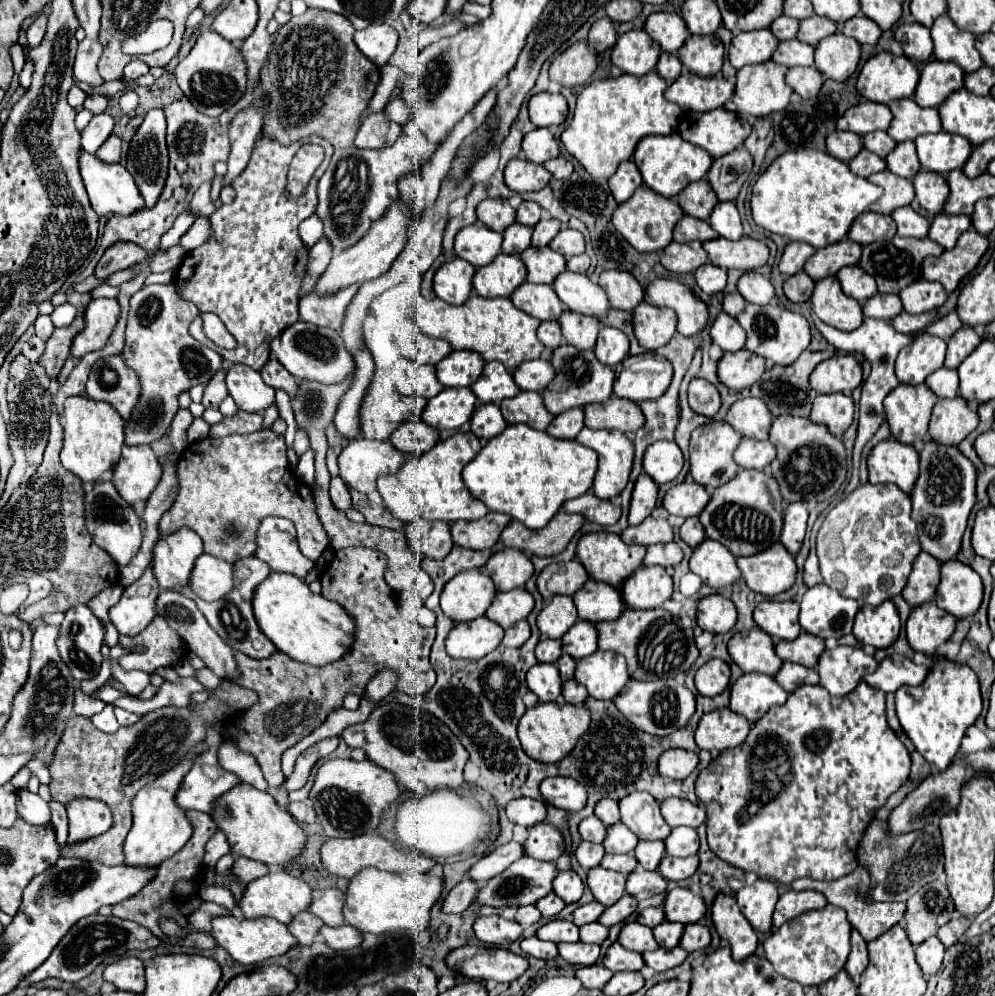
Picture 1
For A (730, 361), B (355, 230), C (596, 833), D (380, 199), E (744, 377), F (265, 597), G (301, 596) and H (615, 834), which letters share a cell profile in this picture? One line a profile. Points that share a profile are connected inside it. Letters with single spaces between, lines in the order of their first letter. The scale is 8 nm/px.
A E
B D
C
F G
H

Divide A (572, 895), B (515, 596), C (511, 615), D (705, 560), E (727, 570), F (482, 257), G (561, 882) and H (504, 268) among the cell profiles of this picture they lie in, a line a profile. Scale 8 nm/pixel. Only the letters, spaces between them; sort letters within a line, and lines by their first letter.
A G
B C
D E
F
H

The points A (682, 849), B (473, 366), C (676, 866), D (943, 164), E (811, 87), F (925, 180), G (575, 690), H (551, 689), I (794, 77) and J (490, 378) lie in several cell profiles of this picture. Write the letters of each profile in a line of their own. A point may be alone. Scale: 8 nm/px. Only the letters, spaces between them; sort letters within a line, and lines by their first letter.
A
B
C
D
E I
F
G
H
J

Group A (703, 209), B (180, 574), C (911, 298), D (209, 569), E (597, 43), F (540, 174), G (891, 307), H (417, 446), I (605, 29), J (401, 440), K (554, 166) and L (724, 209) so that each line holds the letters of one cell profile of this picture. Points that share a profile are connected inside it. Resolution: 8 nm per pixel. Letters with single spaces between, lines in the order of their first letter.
A
B
C
D
E I
F
G
H J
K
L

